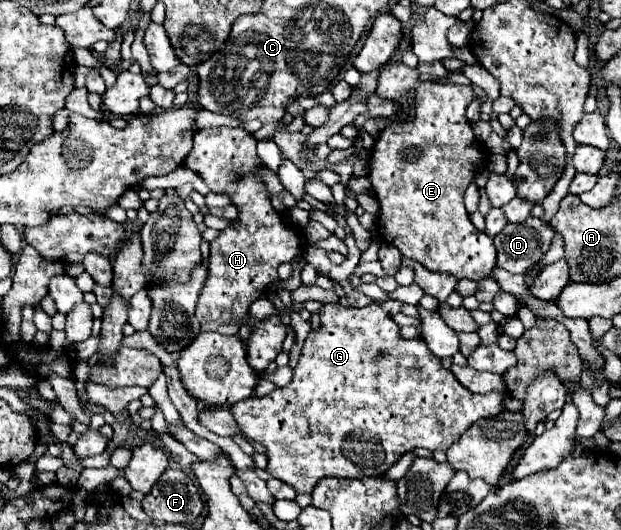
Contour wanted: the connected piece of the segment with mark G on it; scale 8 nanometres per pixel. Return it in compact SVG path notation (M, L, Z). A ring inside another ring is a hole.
M327 303L321 307L321 325L317 329L311 329L311 333L307 335L305 339L305 345L303 345L303 351L301 351L301 359L297 363L297 367L293 369L295 375L293 375L293 381L283 387L283 389L275 389L273 393L265 395L265 397L251 397L249 401L239 401L237 405L231 407L231 413L233 413L233 419L237 421L241 433L245 433L247 437L251 437L253 441L261 443L267 447L267 457L269 457L269 465L267 465L267 471L271 473L271 477L277 477L289 485L293 485L293 489L297 493L311 493L317 481L323 479L323 477L381 477L387 473L387 469L399 461L401 455L405 455L407 451L415 449L415 447L425 447L429 451L445 451L453 441L457 441L457 437L469 429L475 421L479 419L485 419L485 417L495 417L497 413L503 413L505 407L503 407L503 399L505 399L505 393L469 393L469 389L465 389L457 377L453 377L453 373L449 369L443 367L441 359L435 357L423 339L403 339L399 335L399 327L397 323L383 313L383 309L377 305L377 303L371 303L367 307L343 307L343 305L337 305L337 303Z

